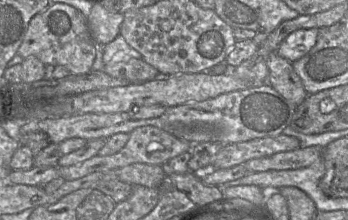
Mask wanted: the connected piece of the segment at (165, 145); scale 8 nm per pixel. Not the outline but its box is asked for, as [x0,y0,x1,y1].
[59,126,193,181]

